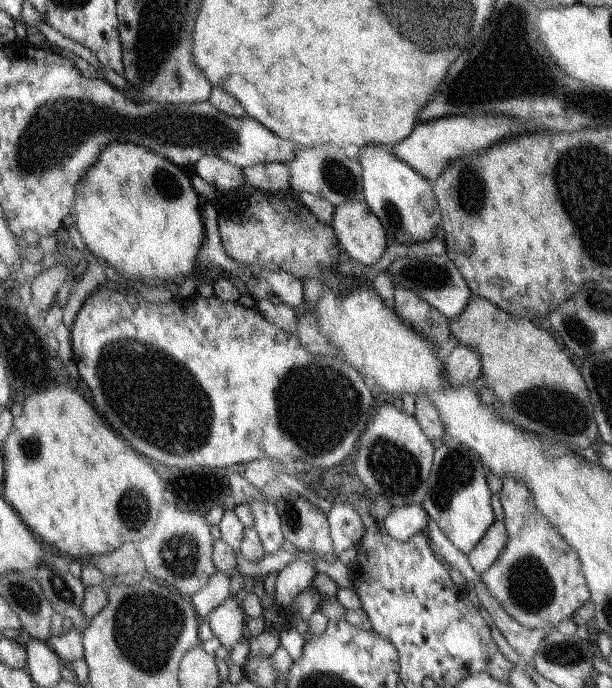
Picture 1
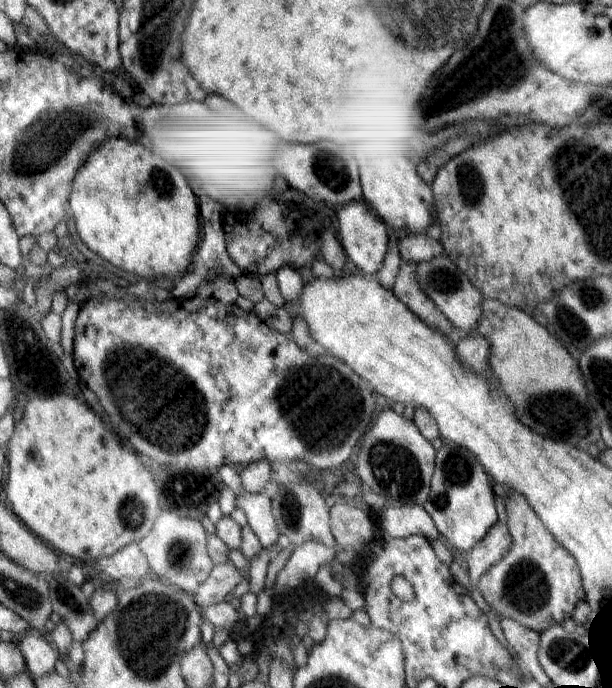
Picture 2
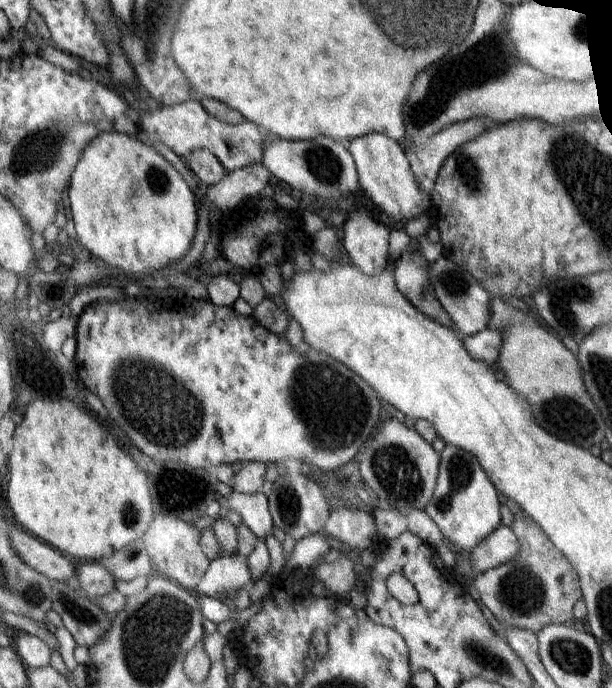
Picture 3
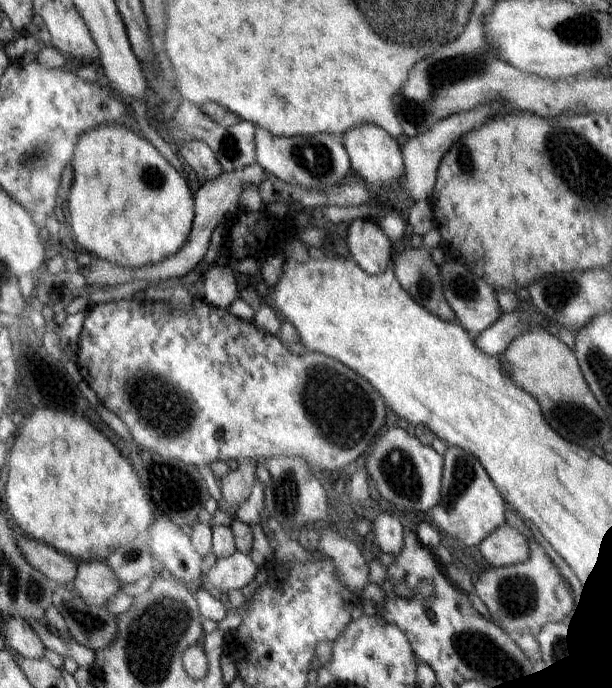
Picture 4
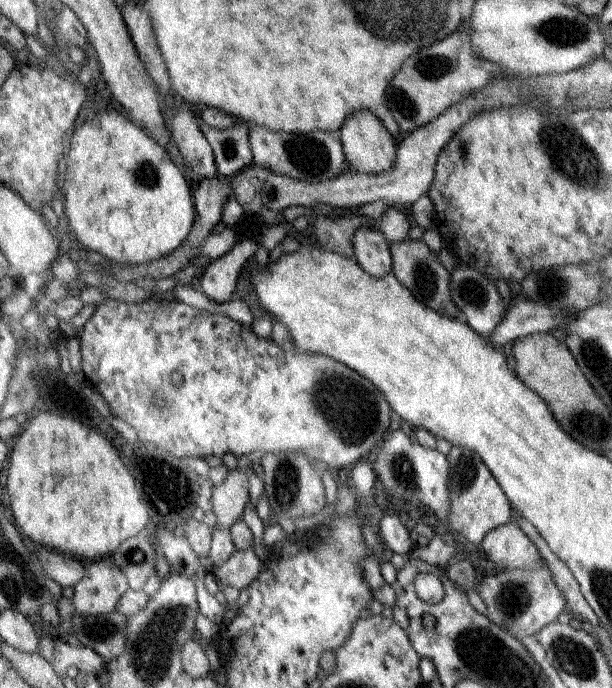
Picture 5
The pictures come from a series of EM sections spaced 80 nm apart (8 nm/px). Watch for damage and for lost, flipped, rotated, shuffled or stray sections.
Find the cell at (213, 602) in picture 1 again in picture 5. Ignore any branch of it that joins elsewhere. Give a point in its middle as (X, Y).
(243, 567)

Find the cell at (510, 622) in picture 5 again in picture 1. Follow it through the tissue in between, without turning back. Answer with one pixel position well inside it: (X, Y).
(539, 579)

